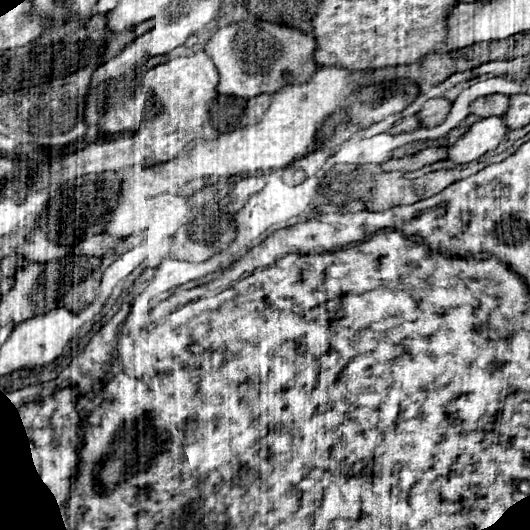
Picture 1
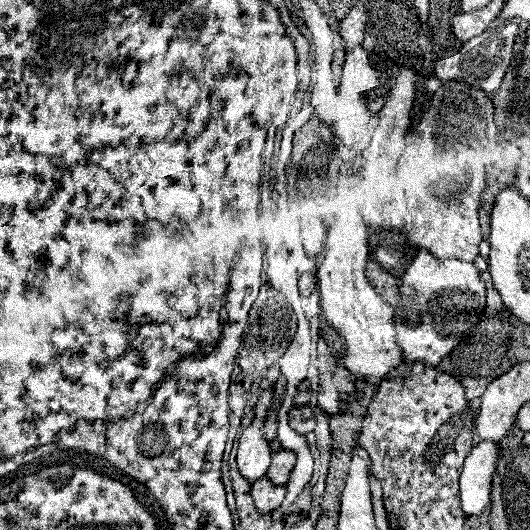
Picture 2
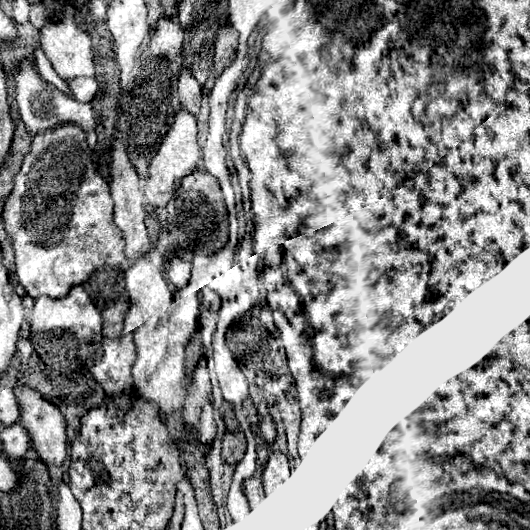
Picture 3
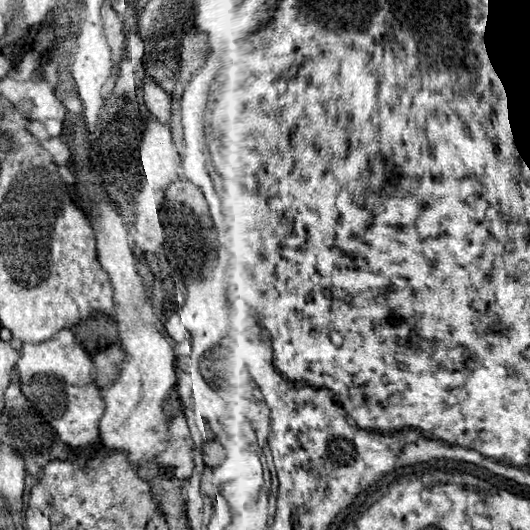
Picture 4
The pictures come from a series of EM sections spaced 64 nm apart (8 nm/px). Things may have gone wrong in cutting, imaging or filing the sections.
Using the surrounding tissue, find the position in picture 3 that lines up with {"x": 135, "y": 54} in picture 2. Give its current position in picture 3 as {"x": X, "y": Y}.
{"x": 385, "y": 70}

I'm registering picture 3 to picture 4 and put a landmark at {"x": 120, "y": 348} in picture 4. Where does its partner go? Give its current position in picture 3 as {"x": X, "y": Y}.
{"x": 128, "y": 301}

